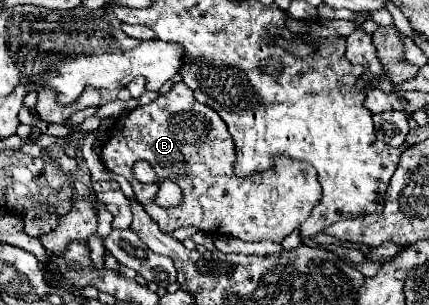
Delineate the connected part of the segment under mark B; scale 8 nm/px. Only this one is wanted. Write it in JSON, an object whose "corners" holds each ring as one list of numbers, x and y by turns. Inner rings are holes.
{"corners":[[175,83,153,103,135,107,103,145,105,167,131,183,135,197,147,205,149,217,163,233,195,225,205,233,231,235,243,241,283,241,321,201,317,171,305,161,293,161,279,155,275,157,275,167,264,171,261,179,237,177,233,171,235,143,225,121,211,107,195,103,193,99,187,85],[139,159,149,161,159,177,175,179,183,191,183,199,177,207,157,207,153,203,153,195,159,189,157,183,141,185,135,181,131,169]]}

